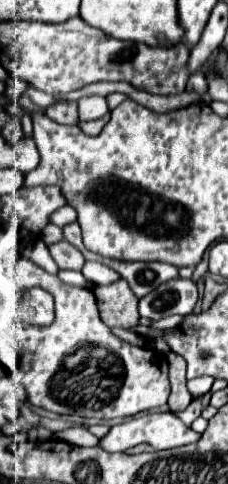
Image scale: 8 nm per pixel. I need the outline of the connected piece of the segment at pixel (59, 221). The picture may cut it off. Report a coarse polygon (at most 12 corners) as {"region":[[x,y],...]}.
{"region":[[63,206],[51,216],[51,224],[61,226],[77,220],[71,206]]}

